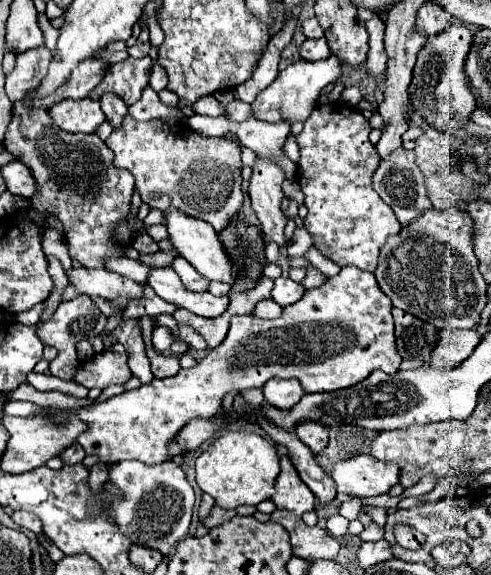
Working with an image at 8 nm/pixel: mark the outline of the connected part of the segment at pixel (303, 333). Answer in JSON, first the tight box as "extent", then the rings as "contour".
{"extent":[68,266,402,464],"contour":[[[346,266],[340,274],[328,278],[326,284],[312,288],[296,304],[284,306],[282,316],[274,320],[260,320],[254,316],[234,316],[228,336],[220,346],[216,346],[200,364],[192,368],[182,368],[176,376],[166,380],[152,380],[138,390],[122,392],[106,402],[96,402],[90,408],[68,410],[86,420],[88,430],[80,434],[78,442],[90,456],[98,456],[104,464],[114,464],[122,460],[140,460],[144,464],[160,464],[166,460],[168,442],[178,434],[178,430],[192,418],[210,418],[218,412],[222,398],[232,390],[262,388],[272,376],[278,378],[298,378],[306,392],[332,392],[340,388],[354,386],[368,378],[372,370],[382,370],[386,374],[396,374],[402,362],[396,350],[392,302],[382,294],[372,272],[362,272],[358,268]]]}

